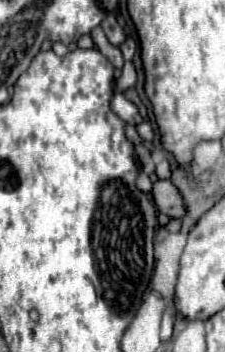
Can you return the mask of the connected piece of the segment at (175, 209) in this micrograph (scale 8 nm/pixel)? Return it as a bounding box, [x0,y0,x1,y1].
[151,179,185,219]

